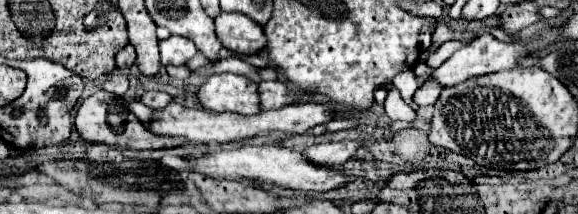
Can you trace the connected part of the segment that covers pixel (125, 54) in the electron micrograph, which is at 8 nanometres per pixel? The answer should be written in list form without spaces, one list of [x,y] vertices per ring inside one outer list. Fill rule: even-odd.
[[[128,44],[126,48],[122,48],[116,56],[116,66],[120,68],[126,68],[126,66],[132,66],[136,62],[136,50],[132,44]]]

